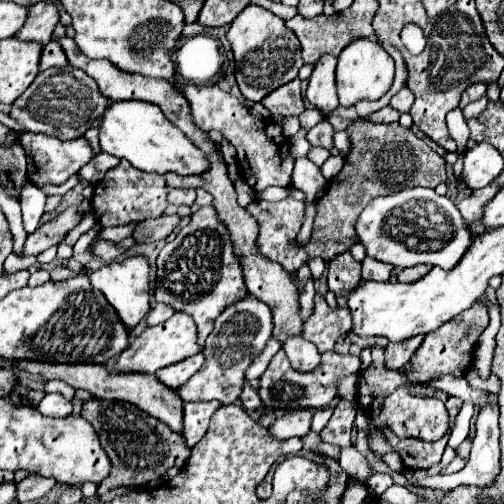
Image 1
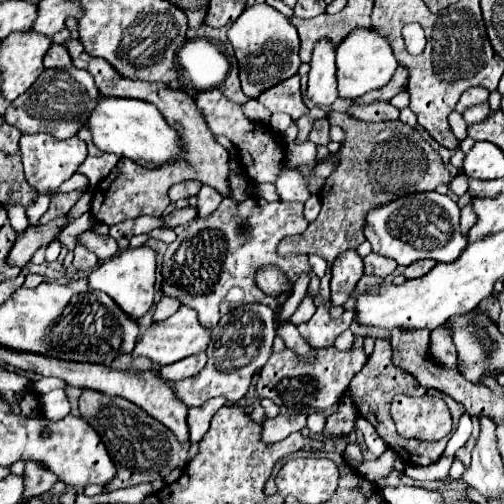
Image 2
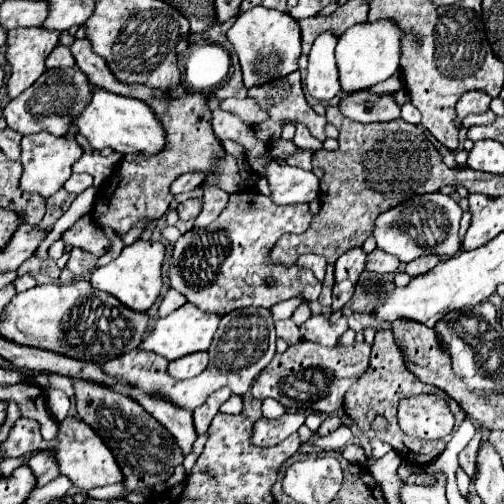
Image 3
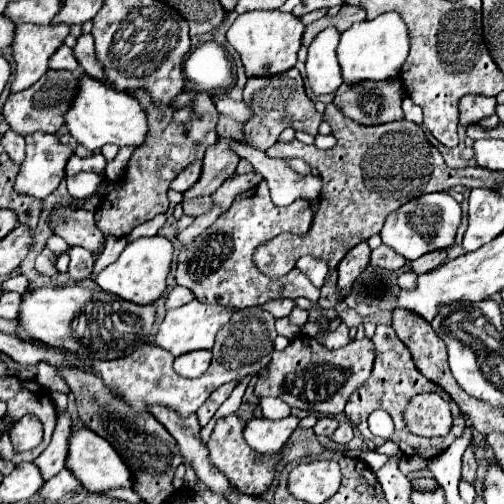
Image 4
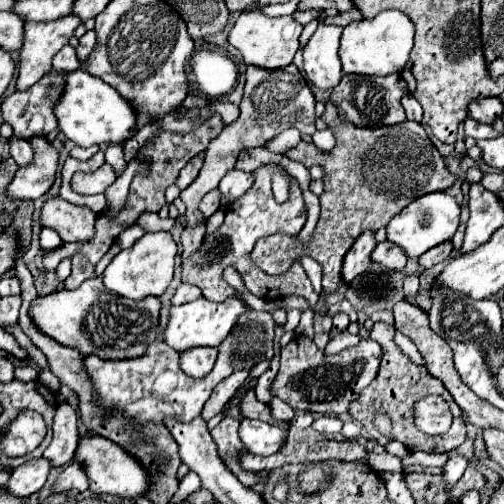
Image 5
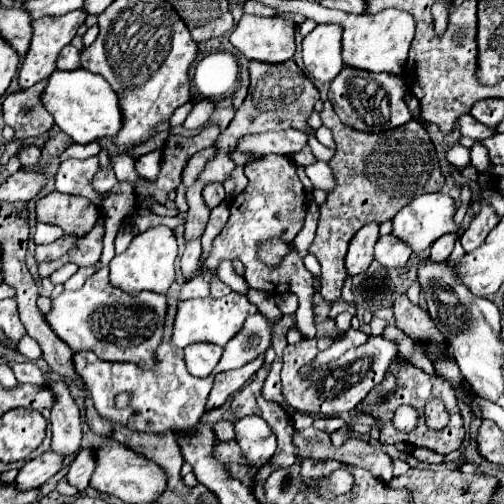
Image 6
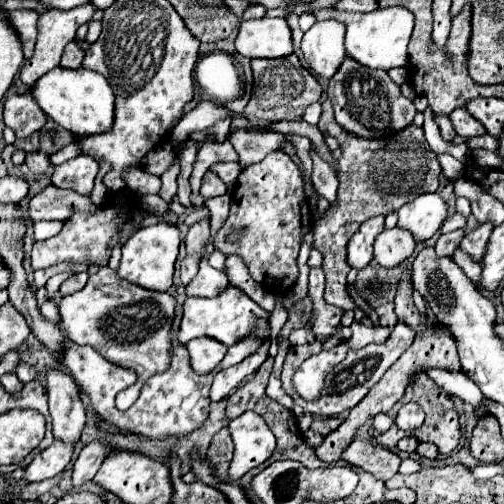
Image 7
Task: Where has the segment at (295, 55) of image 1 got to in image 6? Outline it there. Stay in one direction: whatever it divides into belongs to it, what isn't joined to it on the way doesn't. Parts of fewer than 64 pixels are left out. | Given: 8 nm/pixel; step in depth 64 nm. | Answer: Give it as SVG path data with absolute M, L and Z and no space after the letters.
M242 16L230 42L248 60L286 62L294 56L294 22L284 18Z

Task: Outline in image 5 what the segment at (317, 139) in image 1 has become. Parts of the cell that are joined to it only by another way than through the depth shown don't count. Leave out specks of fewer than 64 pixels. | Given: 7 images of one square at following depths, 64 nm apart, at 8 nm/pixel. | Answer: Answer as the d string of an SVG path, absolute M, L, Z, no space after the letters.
M290 64L278 70L266 70L266 68L254 68L248 66L246 70L246 86L244 86L244 98L240 102L240 116L236 122L224 126L224 130L218 134L216 140L212 140L212 144L206 150L206 162L196 178L196 182L180 192L180 198L186 202L188 210L186 210L186 228L194 228L198 224L202 224L206 218L200 212L198 204L202 200L202 196L210 190L214 190L220 180L235 167L238 152L242 148L252 148L252 146L262 146L266 140L274 138L276 134L280 134L286 128L298 128L302 134L313 135L316 132L314 120L314 104L316 98L308 86L308 82L304 80L304 76L300 74L300 70Z

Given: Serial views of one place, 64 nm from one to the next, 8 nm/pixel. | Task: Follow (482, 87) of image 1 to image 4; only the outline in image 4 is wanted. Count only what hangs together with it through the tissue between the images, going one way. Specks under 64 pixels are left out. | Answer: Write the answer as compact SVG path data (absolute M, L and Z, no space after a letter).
M470 94L460 100L460 124L468 126L496 114L496 98Z

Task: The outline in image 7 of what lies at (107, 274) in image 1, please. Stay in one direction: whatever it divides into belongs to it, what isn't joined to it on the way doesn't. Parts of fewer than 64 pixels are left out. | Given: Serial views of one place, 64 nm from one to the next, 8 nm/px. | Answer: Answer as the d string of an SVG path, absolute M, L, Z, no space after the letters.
M154 224L140 228L124 246L122 246L122 260L118 268L118 276L142 286L146 290L156 290L156 292L166 292L172 286L172 276L174 276L174 262L178 258L178 248L180 248L180 228L172 224Z

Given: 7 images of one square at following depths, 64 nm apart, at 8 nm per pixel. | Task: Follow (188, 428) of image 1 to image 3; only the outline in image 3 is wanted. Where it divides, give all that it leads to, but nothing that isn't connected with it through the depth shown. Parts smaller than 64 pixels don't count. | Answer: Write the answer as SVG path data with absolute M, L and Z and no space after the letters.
M220 388L220 392L214 392L208 396L208 400L194 410L194 426L198 434L204 434L212 422L212 418L218 414L218 408L230 398L230 388Z

